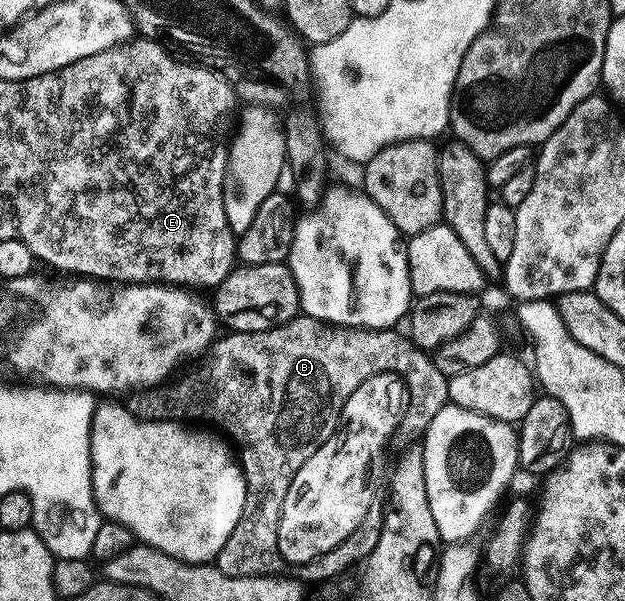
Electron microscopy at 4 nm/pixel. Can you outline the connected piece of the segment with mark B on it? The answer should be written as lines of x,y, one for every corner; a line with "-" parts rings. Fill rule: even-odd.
297,316
293,320
289,320
283,326
274,326
273,328
269,328
265,332
255,332
254,334
237,334
234,332
224,333
224,338
219,338
210,343
209,349
202,355
201,360
203,362
196,361
194,365
195,367
192,370
187,370
184,372
180,378
172,377
170,380
172,382
167,382
164,386
155,386
159,384
147,384
142,388
135,388
130,391
126,395
125,405
127,407
127,411
131,413
135,418
140,418
143,422
165,422
168,420
195,420
191,418
204,418
207,422
216,422
217,425
220,426
218,429
220,431
228,430
229,433
232,434
233,437
236,438
237,441
240,442
239,450
237,446
237,458
241,463
243,468
243,479
245,480
245,484
247,485
247,499
245,500
245,504
243,505
243,511
241,512
241,516
237,520
237,528
233,528
233,532
229,536
229,540
225,540
225,544
221,548
221,552
219,553
219,557
217,559
217,565
221,572
225,572
225,576
229,576
230,578
262,578
264,576
279,576
284,573
283,569
288,569
289,564
284,558
281,556
281,552
279,551
279,521
281,520
281,512
283,511
283,505
285,504
285,496
289,492
289,484
293,484
293,476
297,473
297,471
301,468
301,464
305,464
305,460
309,460
309,456
313,456
313,452
317,452
317,448
321,448
321,444
325,442
325,440
329,440
329,436
333,436
333,432
339,427
339,417
341,416
341,412
345,408
345,400
349,400
349,396
353,396
353,388
357,388
357,384
365,384
365,380
369,380
369,376
373,376
374,374
380,374
381,372
389,372
390,374
400,375
404,382
407,383
407,392
408,395
412,399
415,398
419,401
419,422
420,427
427,427
429,423
433,420
433,416
437,416
437,412
441,412
441,408
443,406
448,405
449,399
447,397
447,380
448,375
442,374
437,368
437,364
435,363
434,357
428,351
419,349
418,346
415,345
414,342
411,341
410,337
405,337
398,335
397,332
393,328
388,328
386,330
366,330
364,326
335,326
332,322
322,322
321,320
317,320
316,318
309,318
306,316

